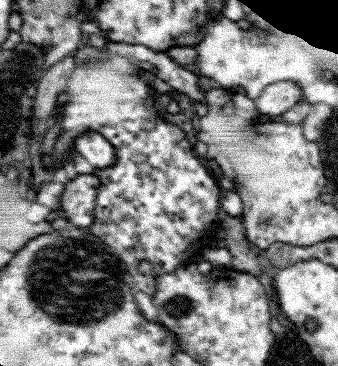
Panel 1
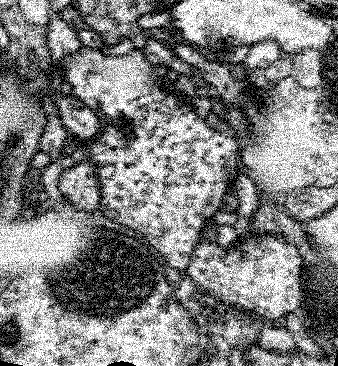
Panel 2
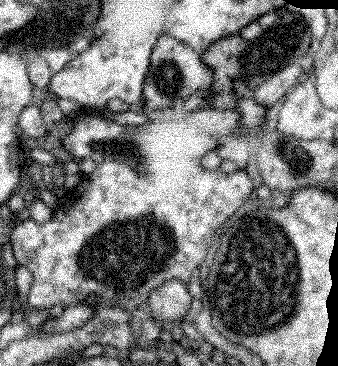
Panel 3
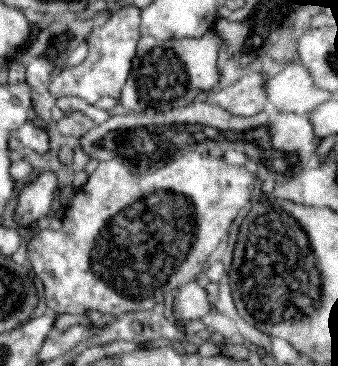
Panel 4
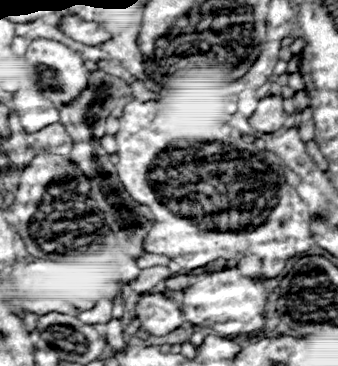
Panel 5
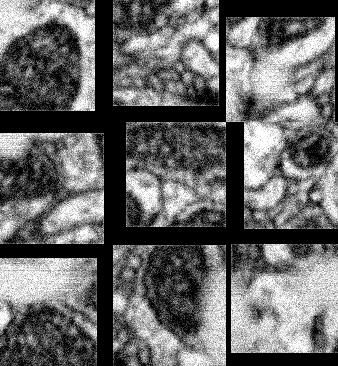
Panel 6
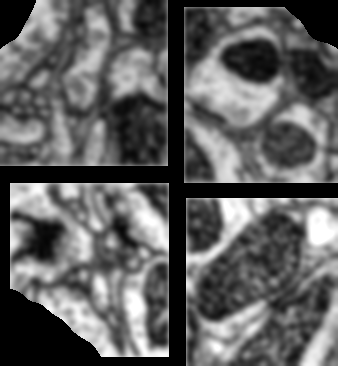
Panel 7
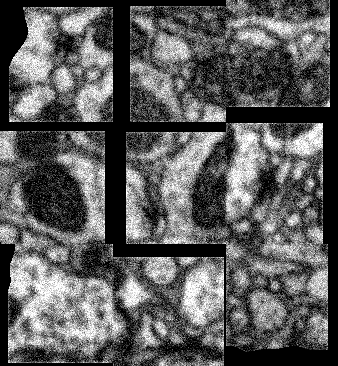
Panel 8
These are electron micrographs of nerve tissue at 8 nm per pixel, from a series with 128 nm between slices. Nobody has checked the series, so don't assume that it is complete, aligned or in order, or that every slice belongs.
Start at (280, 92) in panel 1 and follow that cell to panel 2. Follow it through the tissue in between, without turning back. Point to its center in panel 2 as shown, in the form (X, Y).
(260, 55)

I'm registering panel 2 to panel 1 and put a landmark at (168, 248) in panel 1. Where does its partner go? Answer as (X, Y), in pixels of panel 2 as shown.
(190, 215)

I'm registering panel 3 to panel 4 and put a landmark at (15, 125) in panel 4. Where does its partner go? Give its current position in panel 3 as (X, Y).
(18, 117)

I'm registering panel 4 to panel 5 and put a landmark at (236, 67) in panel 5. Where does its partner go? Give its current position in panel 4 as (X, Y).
(251, 300)

